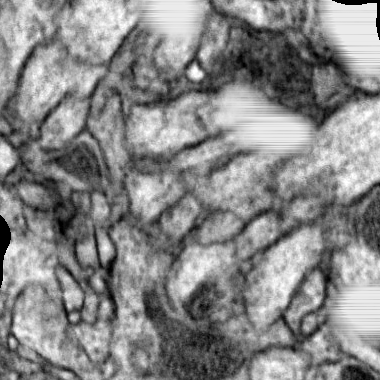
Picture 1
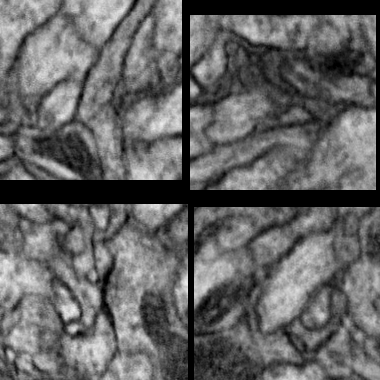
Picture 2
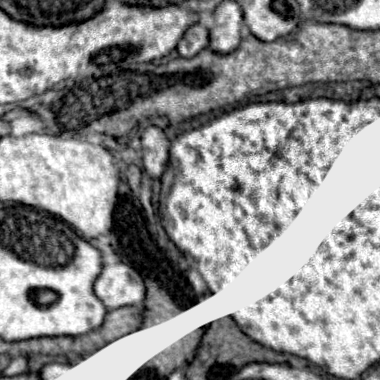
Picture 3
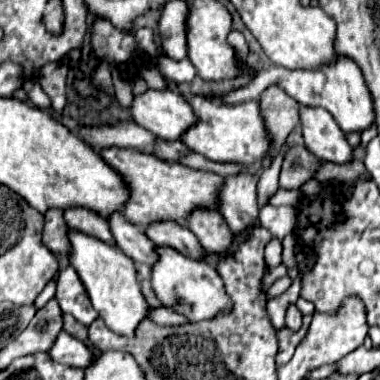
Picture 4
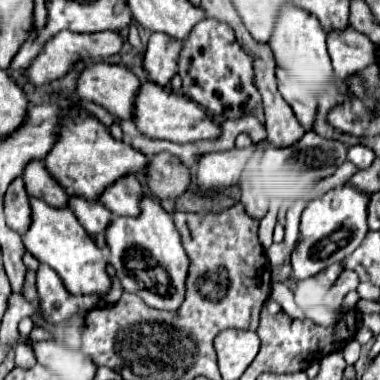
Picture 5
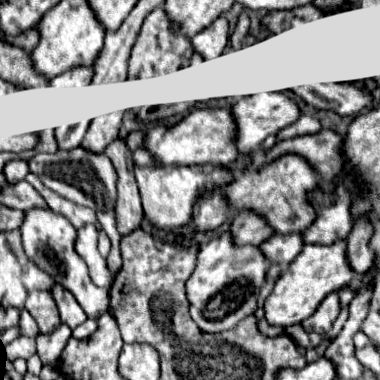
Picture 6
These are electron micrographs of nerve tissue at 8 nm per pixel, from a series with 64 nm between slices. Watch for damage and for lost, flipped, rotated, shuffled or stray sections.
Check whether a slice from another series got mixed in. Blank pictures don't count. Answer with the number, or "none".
3

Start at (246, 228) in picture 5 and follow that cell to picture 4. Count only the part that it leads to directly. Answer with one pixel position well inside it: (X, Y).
(235, 359)

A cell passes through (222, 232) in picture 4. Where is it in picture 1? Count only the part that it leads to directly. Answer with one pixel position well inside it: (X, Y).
(179, 220)

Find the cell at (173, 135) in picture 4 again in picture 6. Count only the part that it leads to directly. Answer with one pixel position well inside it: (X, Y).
(266, 112)

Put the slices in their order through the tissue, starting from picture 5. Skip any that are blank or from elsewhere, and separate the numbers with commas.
5, 6, 2, 1, 4

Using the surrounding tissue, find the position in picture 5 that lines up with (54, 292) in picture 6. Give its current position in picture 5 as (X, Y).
(328, 275)

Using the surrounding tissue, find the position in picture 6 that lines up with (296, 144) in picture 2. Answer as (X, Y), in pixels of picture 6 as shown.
(306, 154)

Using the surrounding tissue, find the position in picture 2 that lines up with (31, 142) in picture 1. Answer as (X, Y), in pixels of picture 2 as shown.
(22, 131)

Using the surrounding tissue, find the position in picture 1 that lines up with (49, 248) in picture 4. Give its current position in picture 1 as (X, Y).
(330, 248)

